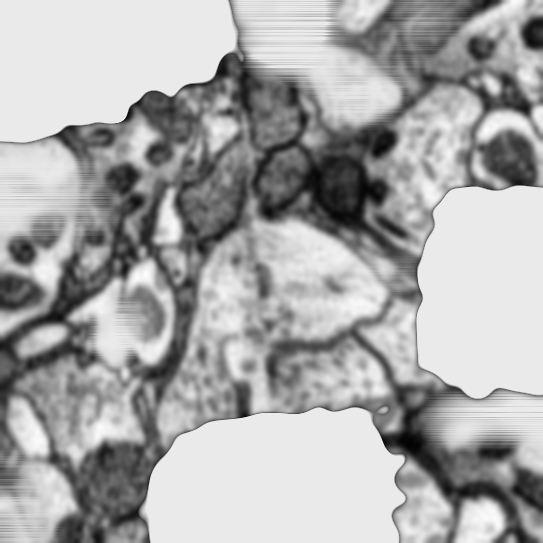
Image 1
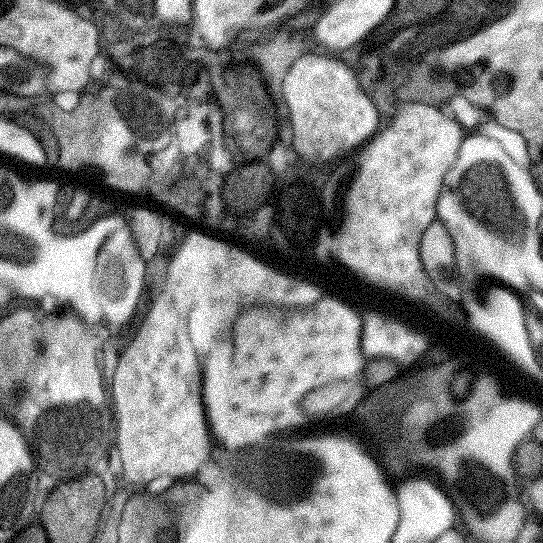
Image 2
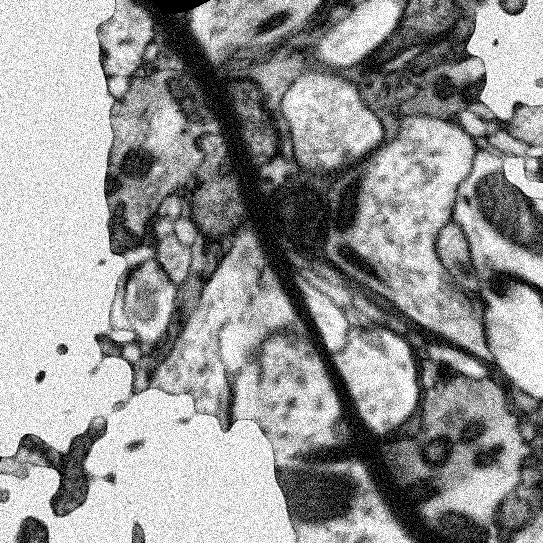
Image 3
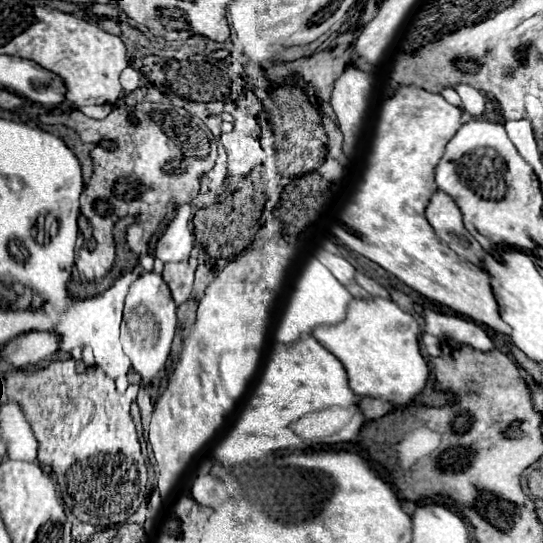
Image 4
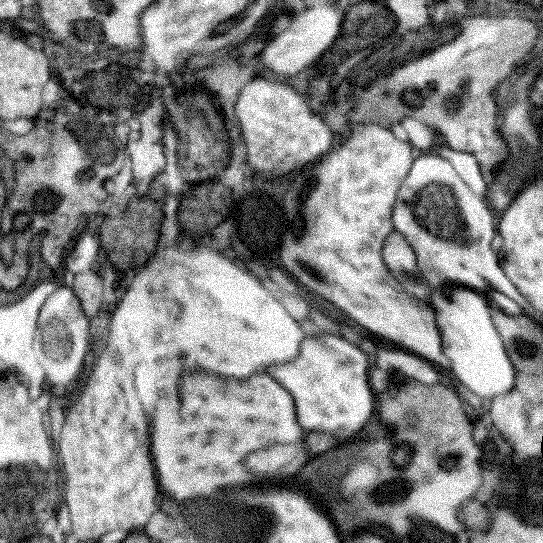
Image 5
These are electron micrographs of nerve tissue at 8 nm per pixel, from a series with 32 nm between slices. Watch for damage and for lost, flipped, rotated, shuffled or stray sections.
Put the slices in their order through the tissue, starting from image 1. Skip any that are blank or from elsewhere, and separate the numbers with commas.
1, 4, 5, 2, 3

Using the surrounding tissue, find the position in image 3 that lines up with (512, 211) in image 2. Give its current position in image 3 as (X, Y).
(528, 219)

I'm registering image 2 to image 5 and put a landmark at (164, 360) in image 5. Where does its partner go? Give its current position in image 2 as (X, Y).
(220, 303)

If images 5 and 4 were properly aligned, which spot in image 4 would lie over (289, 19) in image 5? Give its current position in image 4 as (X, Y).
(377, 7)

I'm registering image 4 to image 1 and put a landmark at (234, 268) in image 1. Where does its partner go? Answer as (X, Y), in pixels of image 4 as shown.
(241, 288)

